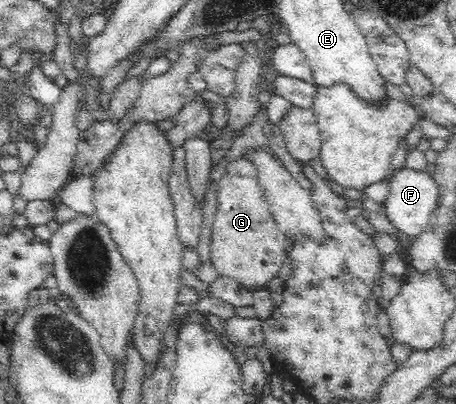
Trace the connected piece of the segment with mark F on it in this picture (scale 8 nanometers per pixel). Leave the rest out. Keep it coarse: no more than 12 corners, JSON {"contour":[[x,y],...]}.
{"contour":[[396,171],[385,216],[414,238],[438,204],[426,172]]}

